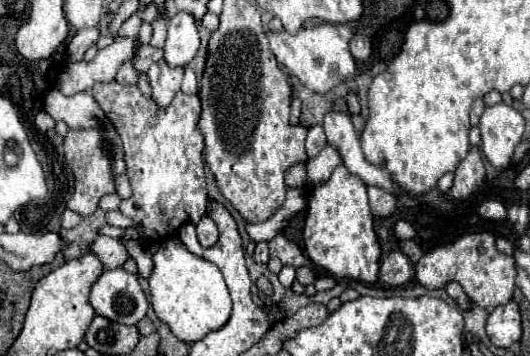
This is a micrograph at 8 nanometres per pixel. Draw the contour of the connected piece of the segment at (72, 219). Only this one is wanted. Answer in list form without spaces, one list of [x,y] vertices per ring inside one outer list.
[[[65,210],[65,212],[63,212],[63,218],[61,218],[61,228],[63,228],[63,230],[69,230],[69,228],[77,226],[81,220],[83,220],[81,214],[77,214],[77,212],[73,212],[73,210]]]

